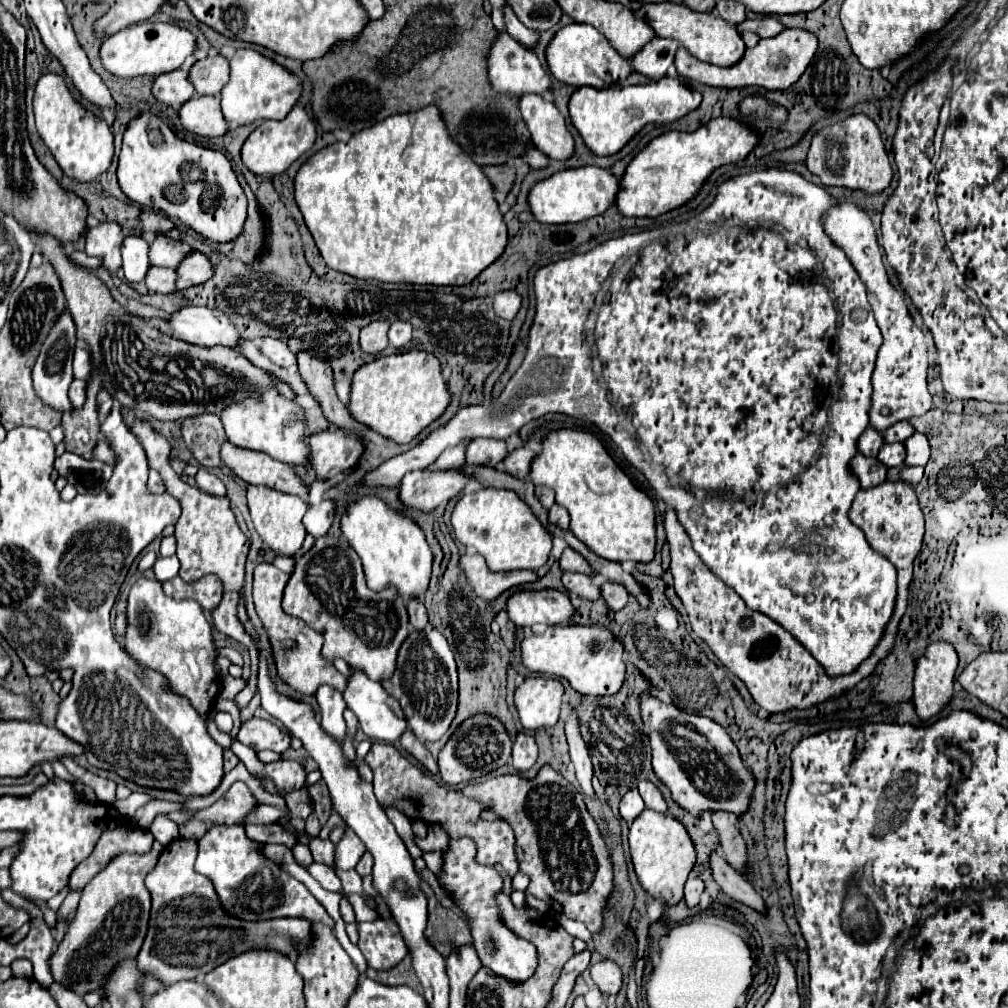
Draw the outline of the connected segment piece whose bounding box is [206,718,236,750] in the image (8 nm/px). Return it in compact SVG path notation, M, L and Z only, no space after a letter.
M208 718L206 724L208 724L208 730L210 730L210 734L214 736L214 740L216 740L224 750L232 746L232 740L236 738L236 730L232 730L232 732L222 732L222 730L218 730L218 726L214 724L212 718Z

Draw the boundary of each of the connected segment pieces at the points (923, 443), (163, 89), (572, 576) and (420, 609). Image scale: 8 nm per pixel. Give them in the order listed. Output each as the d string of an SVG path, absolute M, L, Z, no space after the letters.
M918 432L912 434L904 442L904 448L906 448L906 460L904 460L906 466L924 466L930 460L930 444L924 434Z
M188 66L182 70L174 70L174 72L166 72L160 74L154 80L154 88L152 94L166 102L172 108L182 106L186 100L190 100L192 94L196 94L196 90L192 88L192 82L188 80Z
M564 572L562 576L564 588L578 598L598 600L600 598L600 586L594 584L594 574L578 574L578 572Z
M408 600L408 616L410 616L410 624L416 630L424 630L424 626L428 624L428 614L422 600Z

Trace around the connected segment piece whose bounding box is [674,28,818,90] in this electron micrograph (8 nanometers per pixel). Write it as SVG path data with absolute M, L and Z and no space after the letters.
M790 28L790 30L780 32L774 38L760 40L758 46L746 50L744 58L736 66L730 66L730 68L718 68L718 66L700 62L692 58L692 54L688 54L684 48L678 50L674 64L680 76L708 84L708 86L718 86L718 88L760 86L766 90L788 90L804 74L804 68L808 68L808 64L812 62L812 56L816 54L816 48L818 48L818 40L812 36L812 32L802 30L802 28L800 30Z

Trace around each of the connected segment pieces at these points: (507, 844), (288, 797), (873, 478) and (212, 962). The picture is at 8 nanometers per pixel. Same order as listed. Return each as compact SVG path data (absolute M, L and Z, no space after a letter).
M374 742L366 756L366 762L374 772L374 794L384 808L394 804L394 808L404 812L410 820L440 824L448 832L448 836L470 836L478 846L478 862L488 866L502 864L510 876L518 872L512 828L504 820L480 818L482 810L488 810L488 804L480 804L472 798L466 798L460 790L440 786L432 776L426 776L416 764L404 758L392 744Z
M300 790L300 792L290 792L284 794L286 806L290 808L290 812L298 818L308 818L312 812L312 804L310 804L310 794L308 790Z
M856 454L852 458L852 474L860 480L860 488L878 486L886 480L886 468L876 458L866 458L862 454Z
M178 838L162 850L158 864L148 872L144 882L152 894L152 912L144 944L136 958L138 968L168 986L178 980L202 982L210 970L246 950L270 948L296 958L296 948L304 948L310 942L310 922L306 918L244 922L228 916L220 908L212 882L194 872L196 852L196 840Z

